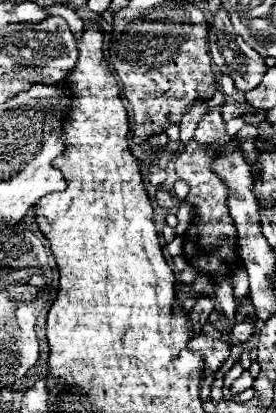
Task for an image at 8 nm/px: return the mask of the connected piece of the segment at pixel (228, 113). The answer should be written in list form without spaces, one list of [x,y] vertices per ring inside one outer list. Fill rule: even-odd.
[[[225,103],[223,107],[221,107],[221,115],[223,115],[223,119],[225,121],[229,121],[229,119],[233,119],[233,117],[241,117],[241,115],[247,115],[249,111],[253,111],[253,113],[257,113],[251,105],[241,105],[241,103]]]

